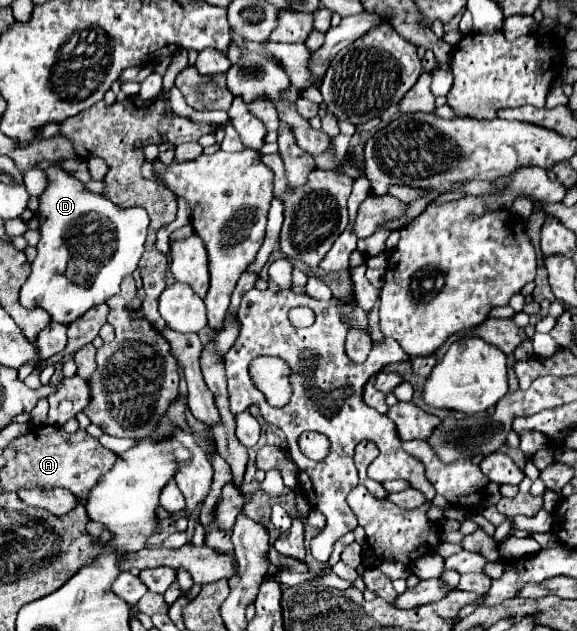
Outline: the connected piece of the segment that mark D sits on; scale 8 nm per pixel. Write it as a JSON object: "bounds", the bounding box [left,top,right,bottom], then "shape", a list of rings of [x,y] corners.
{"bounds":[20,160,148,324],"shape":[[[54,160],[46,170],[48,186],[38,198],[38,212],[36,218],[40,222],[40,242],[38,242],[38,254],[32,262],[32,274],[22,286],[20,300],[22,304],[38,304],[42,306],[54,322],[72,324],[76,318],[86,314],[90,308],[106,302],[108,298],[116,296],[120,292],[122,280],[132,274],[138,266],[138,260],[144,252],[144,240],[146,240],[146,228],[148,228],[148,214],[144,208],[120,208],[114,202],[110,202],[104,194],[90,192],[84,182],[80,182],[76,176],[68,174],[62,168],[64,160]]]}

